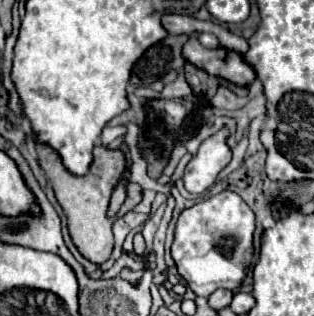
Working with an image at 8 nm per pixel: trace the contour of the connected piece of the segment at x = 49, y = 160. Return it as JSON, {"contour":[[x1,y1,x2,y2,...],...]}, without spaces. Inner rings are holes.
{"contour":[[37,146,37,152,39,152,41,168,43,168,47,180,53,186,55,198,61,204,65,216,67,216,67,228,69,228,69,236,71,236,73,244,93,264,107,262,111,252,113,252,113,232,111,232,113,218,107,218,105,212,107,212,107,206,109,206,109,198,111,198,115,186,119,184,123,172,125,172,123,154,119,150,107,150,105,146,97,146,95,174,89,172,85,176,73,176,71,172,67,172,63,168,57,152,53,152,47,146]]}

